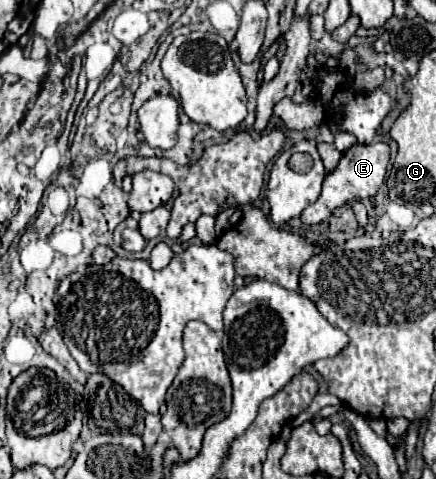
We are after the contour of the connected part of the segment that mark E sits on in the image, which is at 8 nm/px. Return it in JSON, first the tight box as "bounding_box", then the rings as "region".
{"bounding_box":[302,142,390,224],"region":[[[376,142],[376,144],[356,144],[352,146],[344,158],[340,160],[340,164],[336,166],[336,170],[332,174],[328,174],[324,178],[324,186],[322,186],[322,194],[320,198],[310,204],[304,212],[302,212],[302,222],[304,224],[318,224],[322,220],[326,220],[334,208],[350,202],[350,200],[366,200],[366,198],[372,198],[378,188],[382,186],[384,182],[384,176],[386,176],[386,166],[388,166],[388,160],[390,160],[390,150],[386,144],[382,142]]]}

